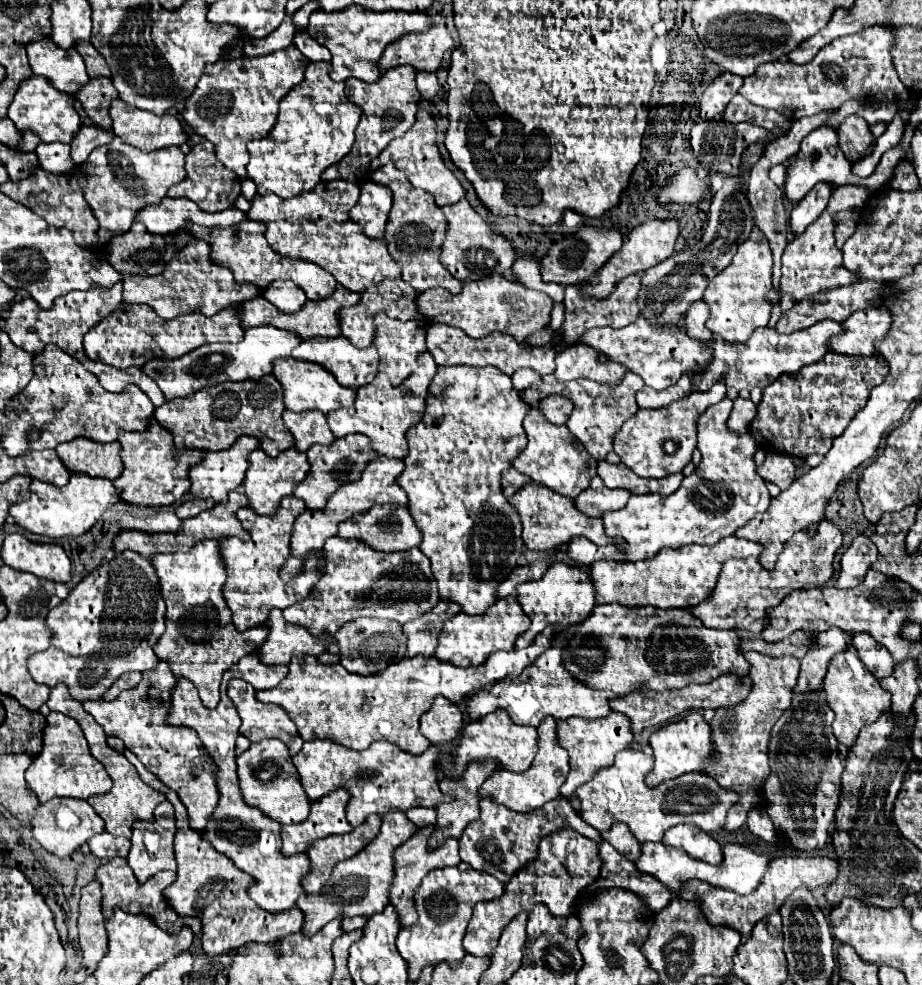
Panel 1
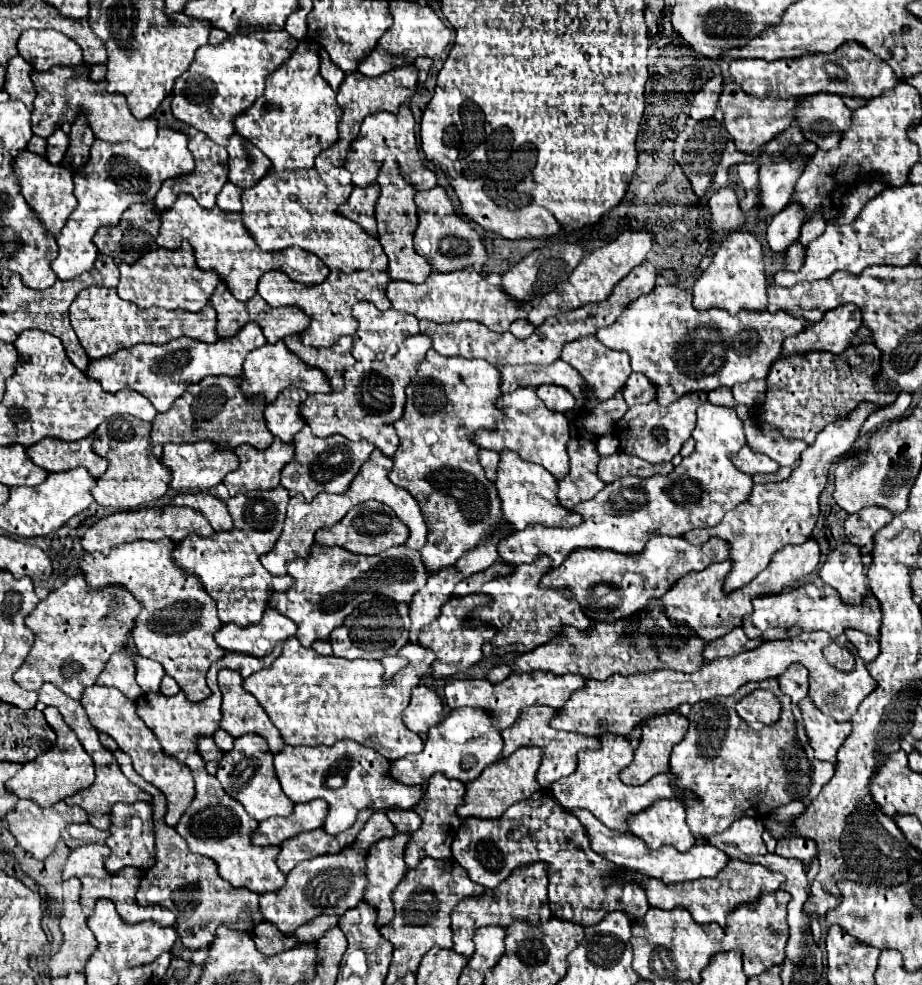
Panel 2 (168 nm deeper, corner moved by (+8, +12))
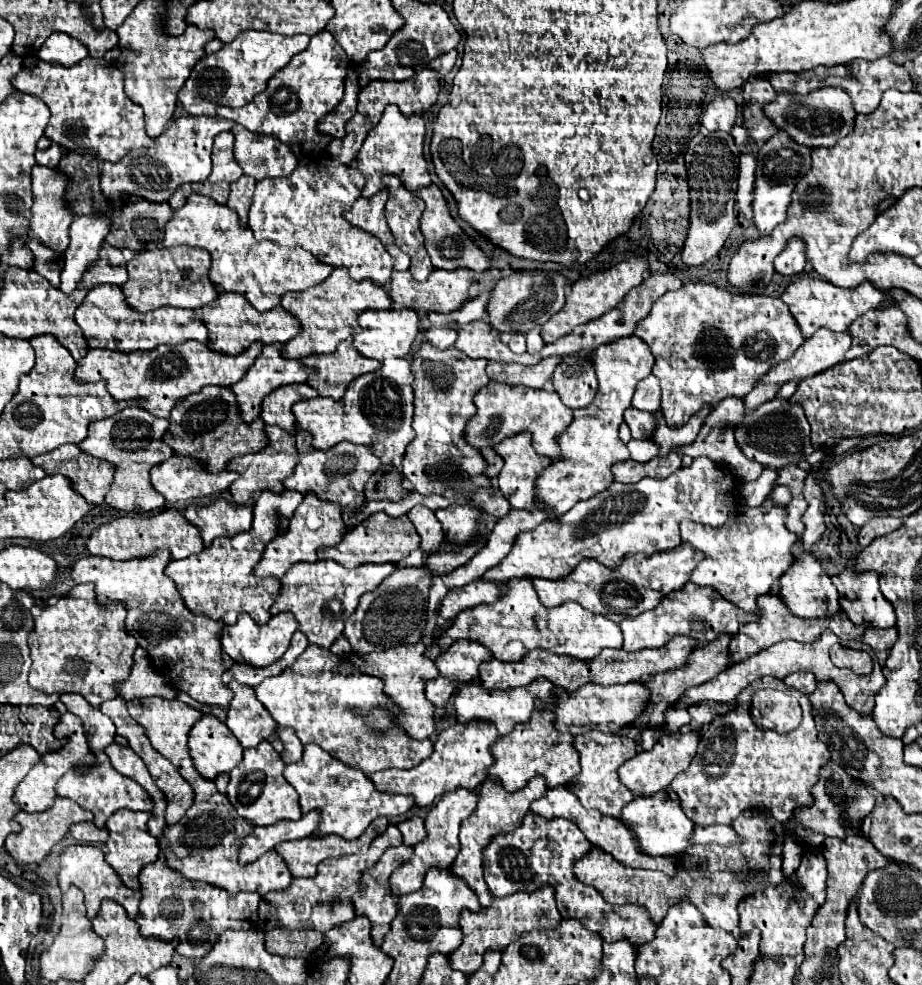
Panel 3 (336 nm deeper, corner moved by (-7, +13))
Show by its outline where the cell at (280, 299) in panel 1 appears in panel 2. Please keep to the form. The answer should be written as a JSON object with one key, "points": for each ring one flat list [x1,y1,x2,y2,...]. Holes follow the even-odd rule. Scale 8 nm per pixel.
{"points":[[270,270,260,278,257,291,272,307,296,305,300,306,310,318,310,326,302,332,302,342,306,346,332,346,340,336,356,334,356,318,352,318,352,306,358,302,360,288,352,288,350,274,344,276,328,276,322,284,316,286,300,286,300,282,292,282,280,270]]}

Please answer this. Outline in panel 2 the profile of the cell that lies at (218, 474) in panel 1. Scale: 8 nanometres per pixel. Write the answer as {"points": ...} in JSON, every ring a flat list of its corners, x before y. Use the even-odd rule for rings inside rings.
{"points":[[194,442,194,444,168,444,162,450,162,462,172,470,170,486,176,490,210,490,224,480,224,476,238,466,238,458,232,446,212,446,212,442]]}

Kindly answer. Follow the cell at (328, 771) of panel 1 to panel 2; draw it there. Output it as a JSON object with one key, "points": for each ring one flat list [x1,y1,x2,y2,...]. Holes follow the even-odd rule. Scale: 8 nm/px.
{"points":[[338,740,334,746,284,746,284,750,274,756,276,776,292,802,308,802,314,798,328,802,330,812,324,822,328,834,348,830,362,808,414,808,424,800,424,786,404,786,396,782,396,778,388,776,390,766,392,762,388,762,388,758,354,740]]}

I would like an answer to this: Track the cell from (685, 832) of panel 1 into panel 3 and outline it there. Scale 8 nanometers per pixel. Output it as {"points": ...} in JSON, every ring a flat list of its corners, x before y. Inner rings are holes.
{"points":[[665,789,663,793,657,793,655,797,637,797,631,803,625,805,619,821,627,825,637,837,639,849,647,855,677,855,685,851,689,845,689,837,693,833,693,823,687,821,687,815,683,813,679,805,679,797,671,789]]}

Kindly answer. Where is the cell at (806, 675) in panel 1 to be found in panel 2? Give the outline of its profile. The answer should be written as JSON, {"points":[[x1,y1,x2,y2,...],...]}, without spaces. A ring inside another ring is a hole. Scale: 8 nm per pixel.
{"points":[[802,664,790,666,778,678,778,682,782,682,782,692,788,694,794,704,798,704,800,698,808,696,808,668,802,666]]}

